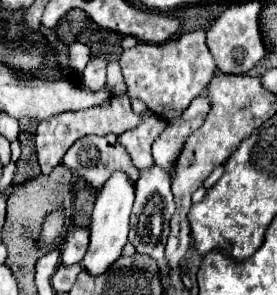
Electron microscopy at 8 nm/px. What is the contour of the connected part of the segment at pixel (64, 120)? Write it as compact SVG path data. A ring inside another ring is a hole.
M128 96L122 98L110 98L100 106L92 106L88 110L78 110L78 112L64 112L58 114L42 124L36 126L36 134L34 134L34 148L36 148L36 156L38 156L38 164L40 170L44 174L50 174L54 166L58 166L62 162L62 156L66 154L66 150L82 136L88 134L122 134L128 128L134 128L136 124L142 122L142 116L134 114L130 104L128 104Z

